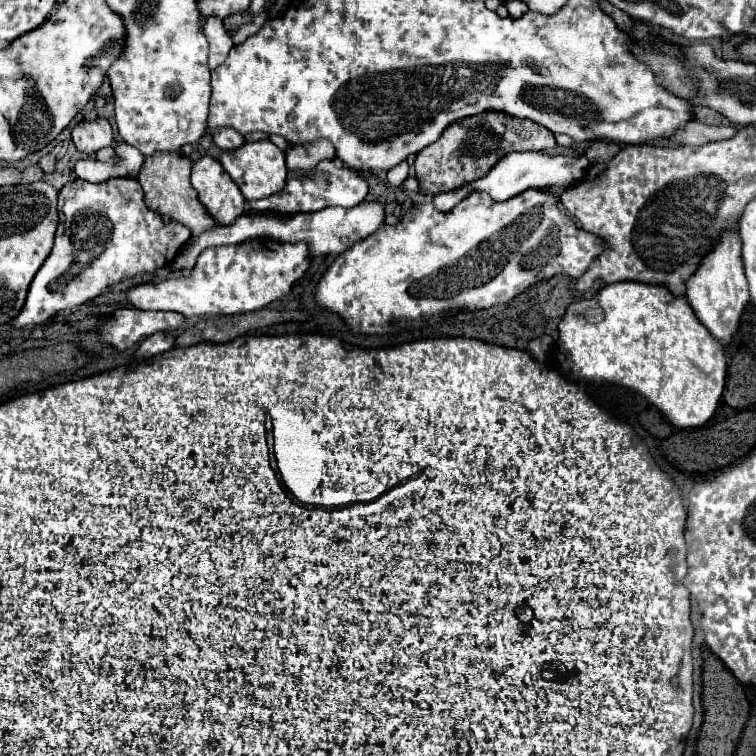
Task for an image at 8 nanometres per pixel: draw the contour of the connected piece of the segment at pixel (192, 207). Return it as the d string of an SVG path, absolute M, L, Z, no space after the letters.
M180 151L158 153L152 157L144 157L142 169L138 173L138 183L144 189L146 207L186 225L192 231L192 235L198 237L200 233L212 229L216 221L206 213L204 205L196 199L196 191L190 185L190 169L192 169L192 161L186 155L182 155Z

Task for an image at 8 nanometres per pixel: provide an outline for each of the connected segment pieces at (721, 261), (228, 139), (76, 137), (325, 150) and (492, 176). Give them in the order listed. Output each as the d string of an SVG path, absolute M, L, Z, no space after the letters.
M726 231L726 235L722 235L722 239L714 245L712 255L706 255L706 259L702 259L702 267L698 267L698 271L694 271L694 275L690 277L690 283L686 283L686 299L692 305L700 323L704 323L704 327L716 339L728 345L740 327L744 307L750 301L738 233Z
M222 127L222 131L214 131L214 145L218 145L224 151L236 149L244 143L244 137L238 135L238 131L230 131L230 127Z
M104 117L90 123L82 121L72 129L72 141L80 153L96 153L102 147L112 145L112 127Z
M318 139L318 143L288 145L284 155L286 155L286 167L288 169L310 171L324 159L332 161L336 157L336 151L334 151L332 143L326 143L326 139Z
M514 151L502 161L498 161L482 179L470 183L474 189L486 191L494 201L506 201L516 197L526 189L548 189L548 187L570 187L578 183L588 169L586 157L572 157L572 155L548 155L536 151Z

